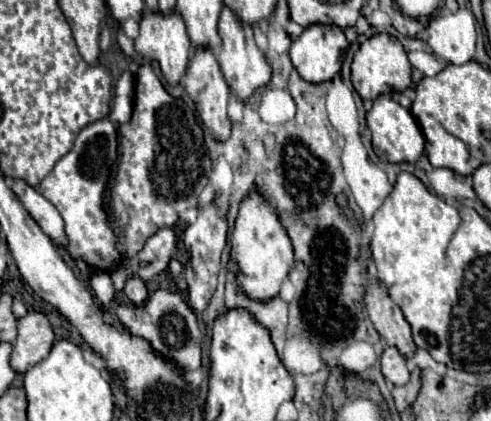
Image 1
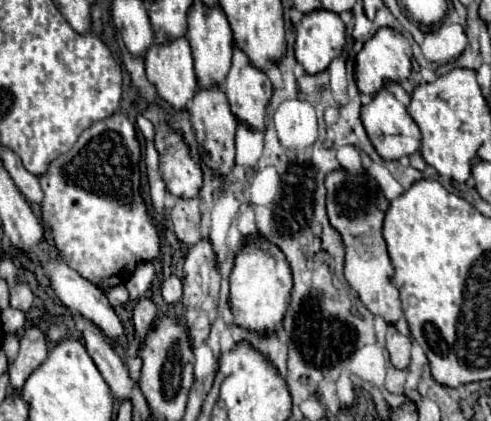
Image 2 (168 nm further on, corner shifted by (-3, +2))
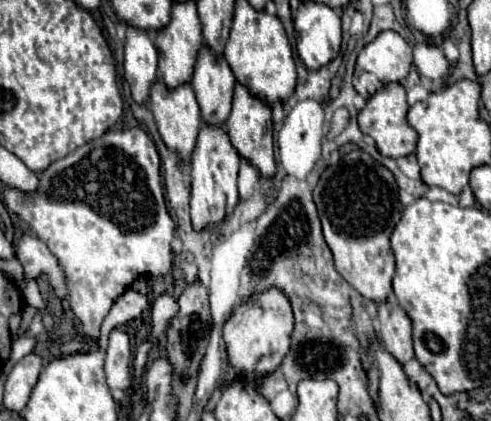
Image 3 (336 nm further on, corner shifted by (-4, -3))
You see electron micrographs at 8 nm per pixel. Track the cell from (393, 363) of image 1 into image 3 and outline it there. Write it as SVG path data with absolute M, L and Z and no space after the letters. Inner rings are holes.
M390 296L378 304L378 332L386 350L406 364L414 358L412 350L412 322L410 316L398 306L396 298Z

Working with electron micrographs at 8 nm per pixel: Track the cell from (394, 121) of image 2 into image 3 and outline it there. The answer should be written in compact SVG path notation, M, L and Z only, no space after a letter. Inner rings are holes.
M392 82L378 90L374 96L368 98L366 106L358 114L358 126L364 134L372 136L376 142L376 148L382 156L390 158L400 158L400 156L410 156L416 152L416 130L412 130L406 122L406 112L408 112L408 102L406 102L406 90Z

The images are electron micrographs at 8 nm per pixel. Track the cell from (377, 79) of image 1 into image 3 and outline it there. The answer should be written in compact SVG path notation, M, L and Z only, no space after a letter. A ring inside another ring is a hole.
M384 30L358 54L352 84L358 94L370 98L376 90L386 86L388 82L402 82L408 76L410 64L412 64L412 48L406 44L406 40L394 30Z

